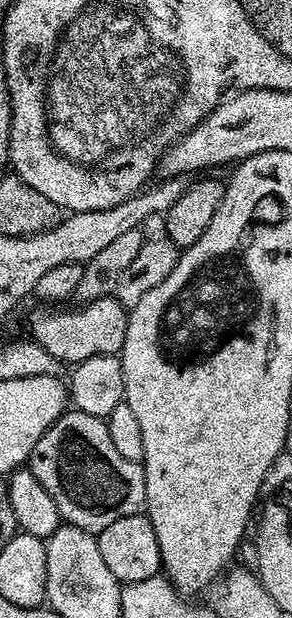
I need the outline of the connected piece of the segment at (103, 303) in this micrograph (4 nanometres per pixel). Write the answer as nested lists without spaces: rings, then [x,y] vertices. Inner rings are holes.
[[[116,297],[96,298],[93,302],[78,305],[78,310],[45,306],[39,307],[30,316],[29,330],[33,333],[30,335],[32,341],[51,352],[51,356],[60,359],[63,364],[76,364],[91,356],[120,355],[123,340],[127,336],[129,310],[122,302],[118,302]]]

